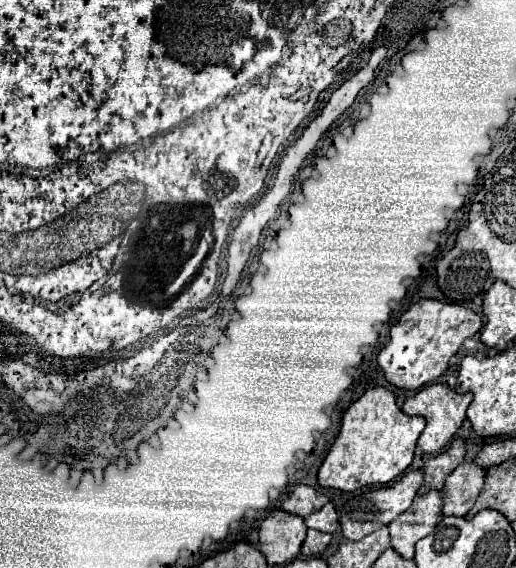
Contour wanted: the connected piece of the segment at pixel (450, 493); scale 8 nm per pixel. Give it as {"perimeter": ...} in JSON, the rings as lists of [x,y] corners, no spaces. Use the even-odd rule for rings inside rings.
{"perimeter":[[[474,460],[462,462],[446,480],[444,484],[444,514],[458,514],[466,516],[468,510],[474,506],[482,484],[484,484],[486,470],[480,468]]]}

